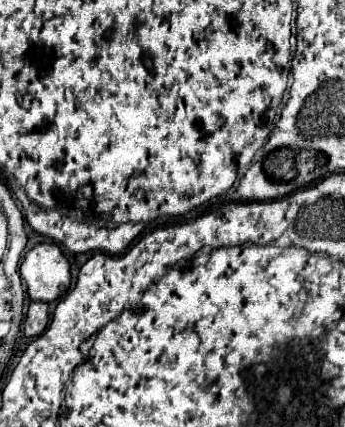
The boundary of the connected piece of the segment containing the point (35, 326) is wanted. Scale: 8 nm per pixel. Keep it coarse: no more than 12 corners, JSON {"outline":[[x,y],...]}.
{"outline":[[33,301],[23,323],[25,337],[47,329],[47,303]]}

